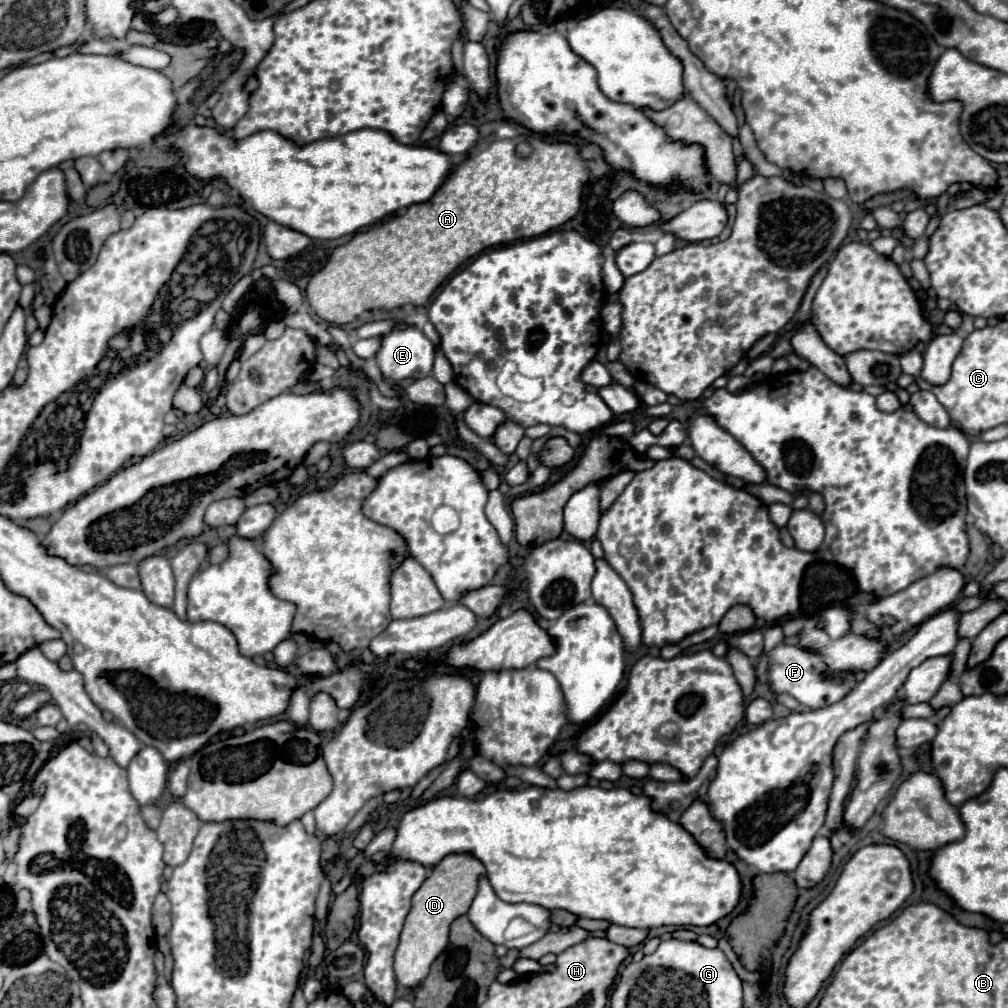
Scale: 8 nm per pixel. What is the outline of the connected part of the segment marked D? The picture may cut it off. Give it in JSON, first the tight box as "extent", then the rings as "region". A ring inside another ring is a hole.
{"extent":[393,853,485,987],"region":[[[451,853],[431,869],[429,877],[417,889],[417,893],[413,895],[413,907],[401,931],[393,963],[395,977],[403,987],[417,987],[427,977],[431,963],[447,947],[451,921],[469,911],[481,875],[485,875],[485,865],[481,865],[477,857],[469,857],[469,853]]]}

